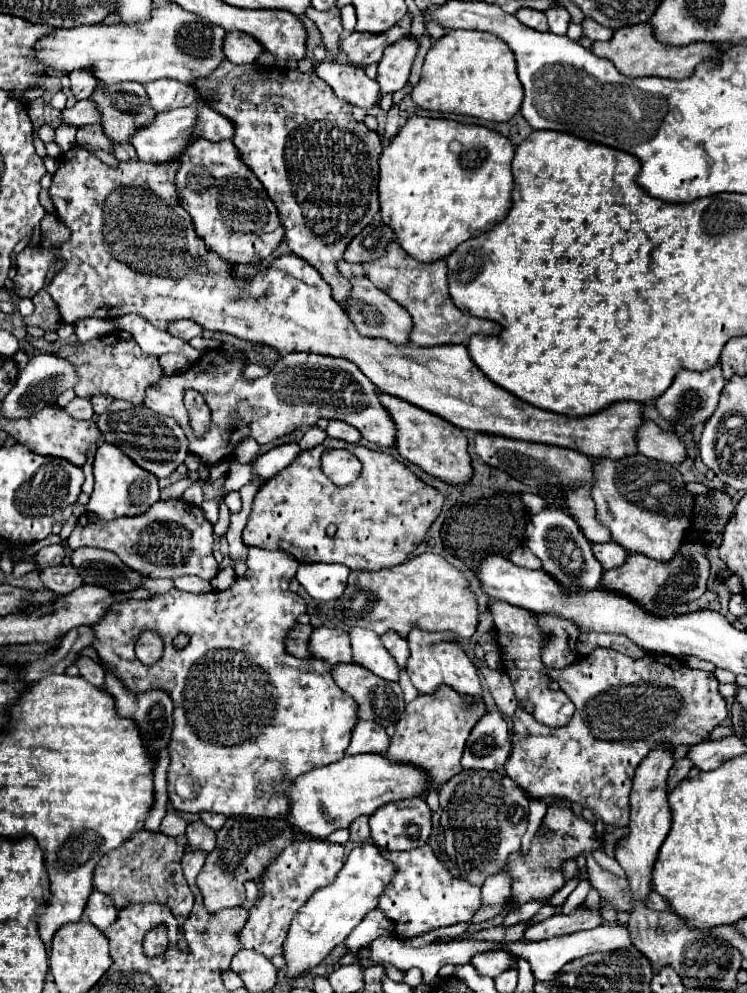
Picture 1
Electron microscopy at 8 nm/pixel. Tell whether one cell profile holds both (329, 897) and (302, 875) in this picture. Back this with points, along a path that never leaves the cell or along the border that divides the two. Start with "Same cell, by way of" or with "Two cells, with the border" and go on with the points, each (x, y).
Two cells, with the border (282, 954), (285, 937), (289, 932), (290, 922), (293, 920), (293, 917), (319, 889), (333, 884), (333, 881), (343, 868), (347, 855)

